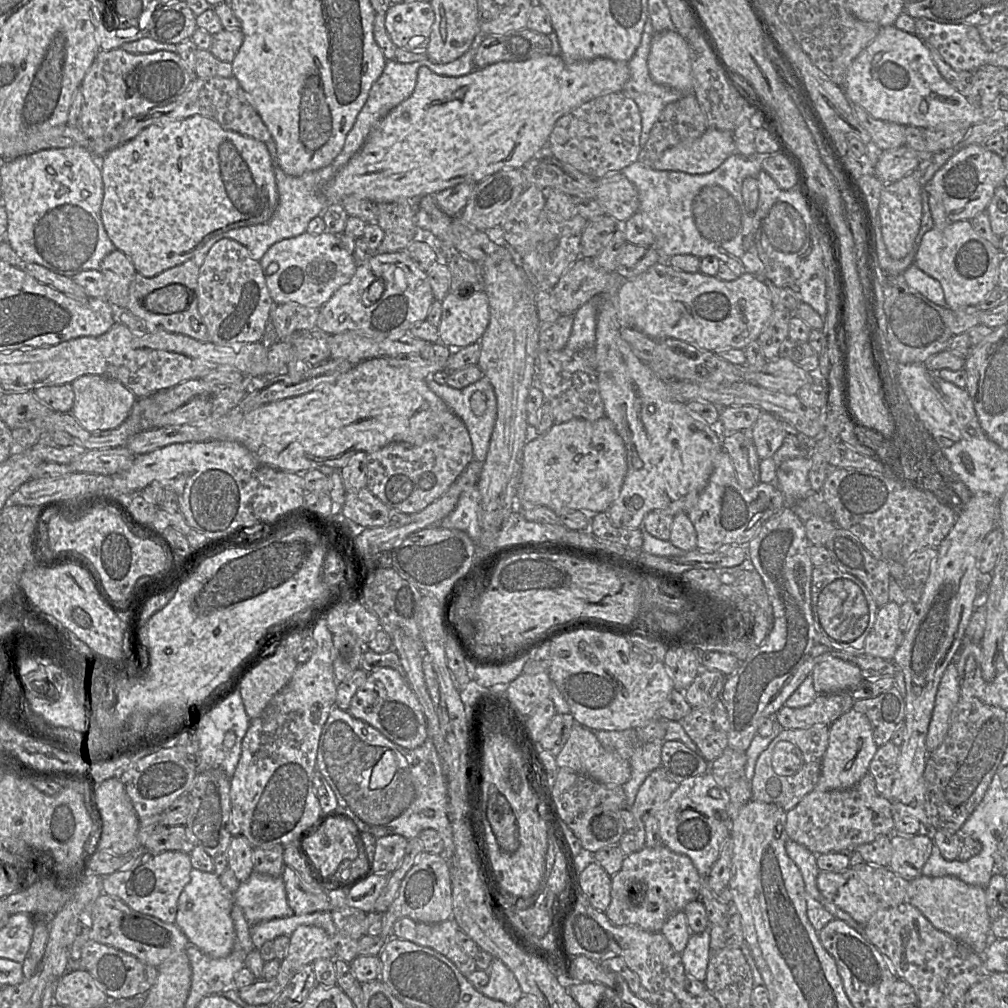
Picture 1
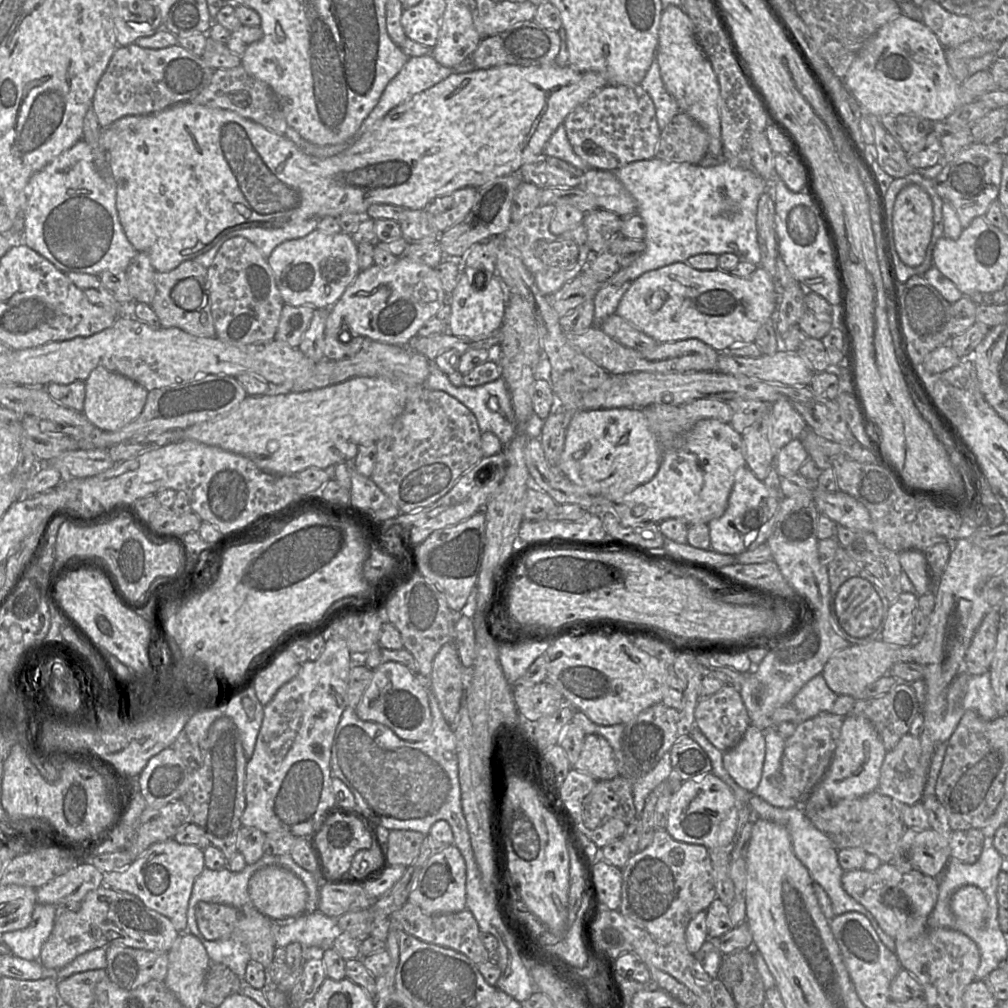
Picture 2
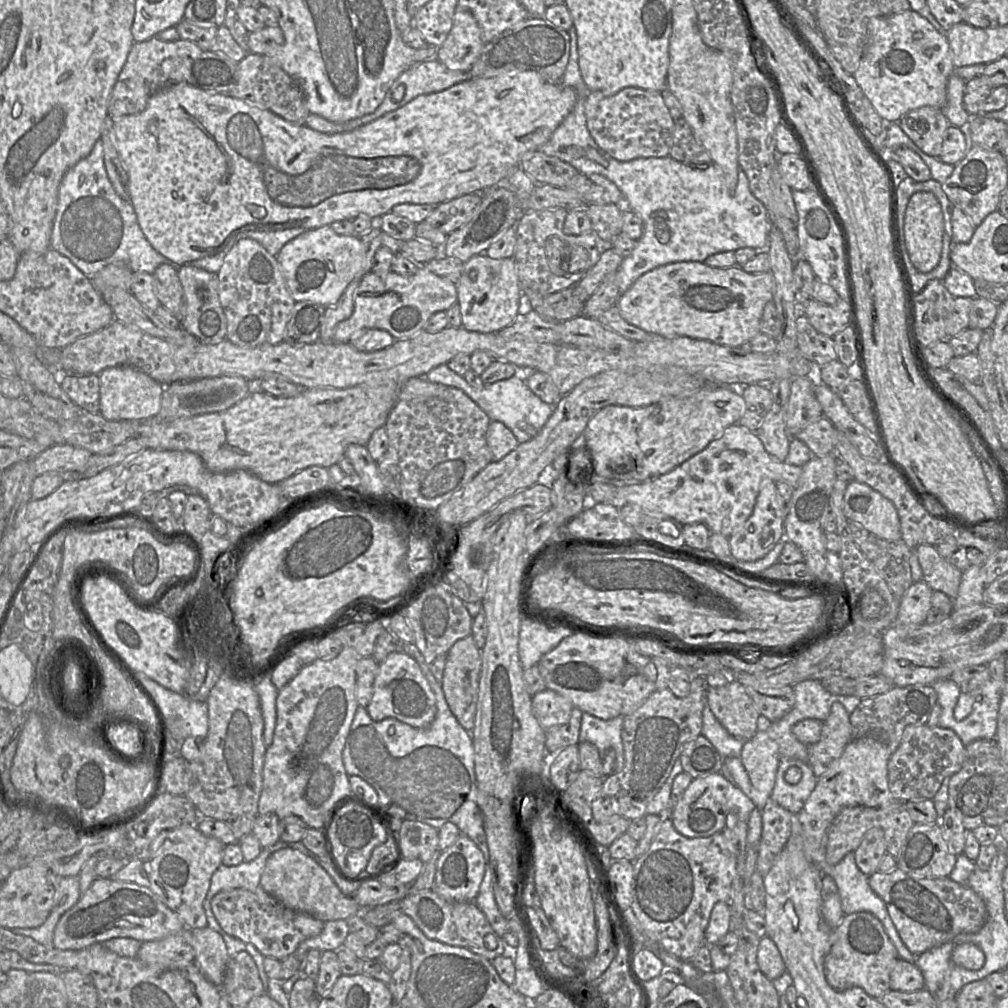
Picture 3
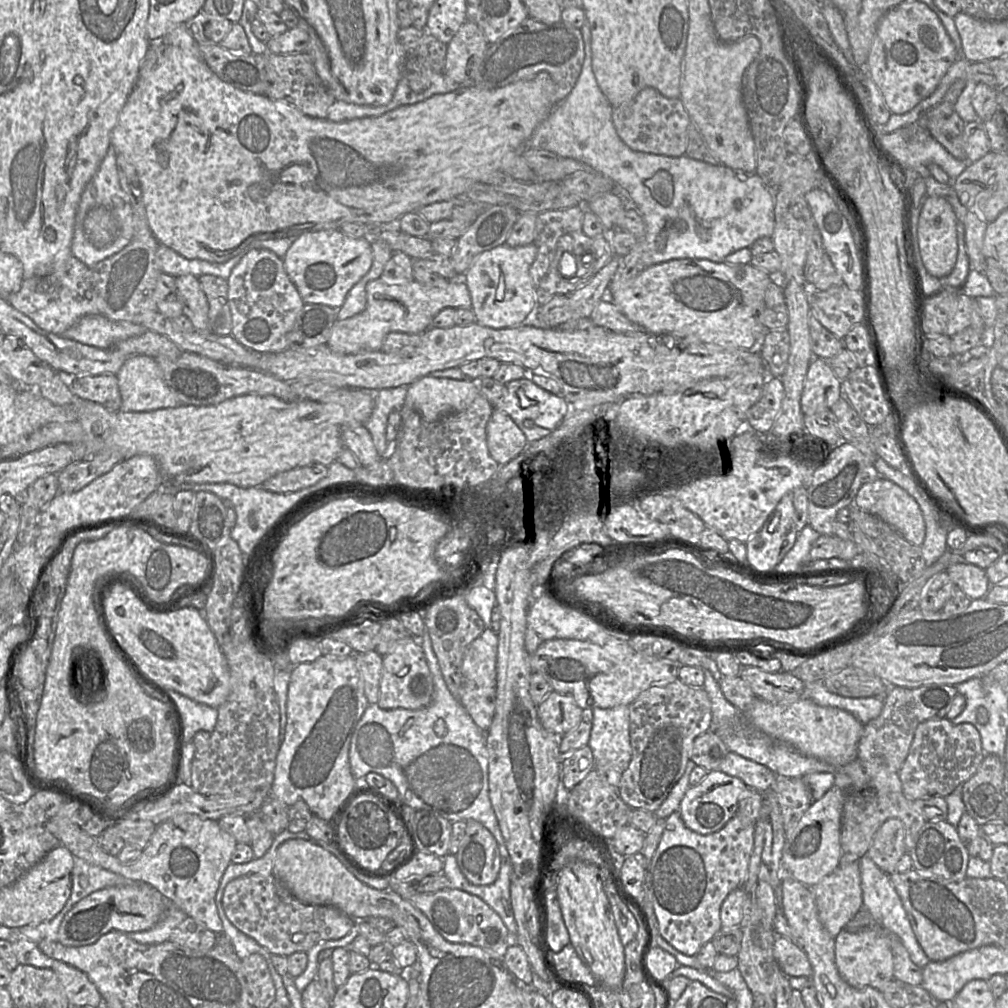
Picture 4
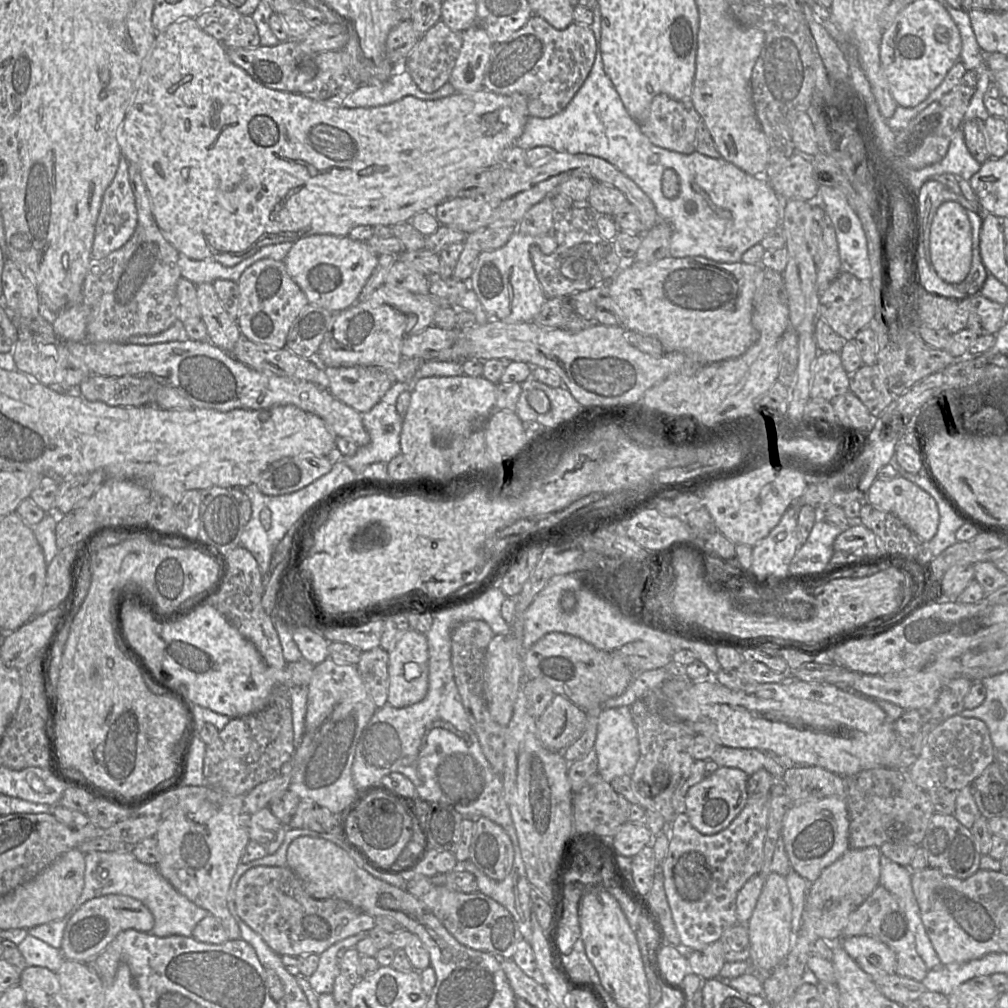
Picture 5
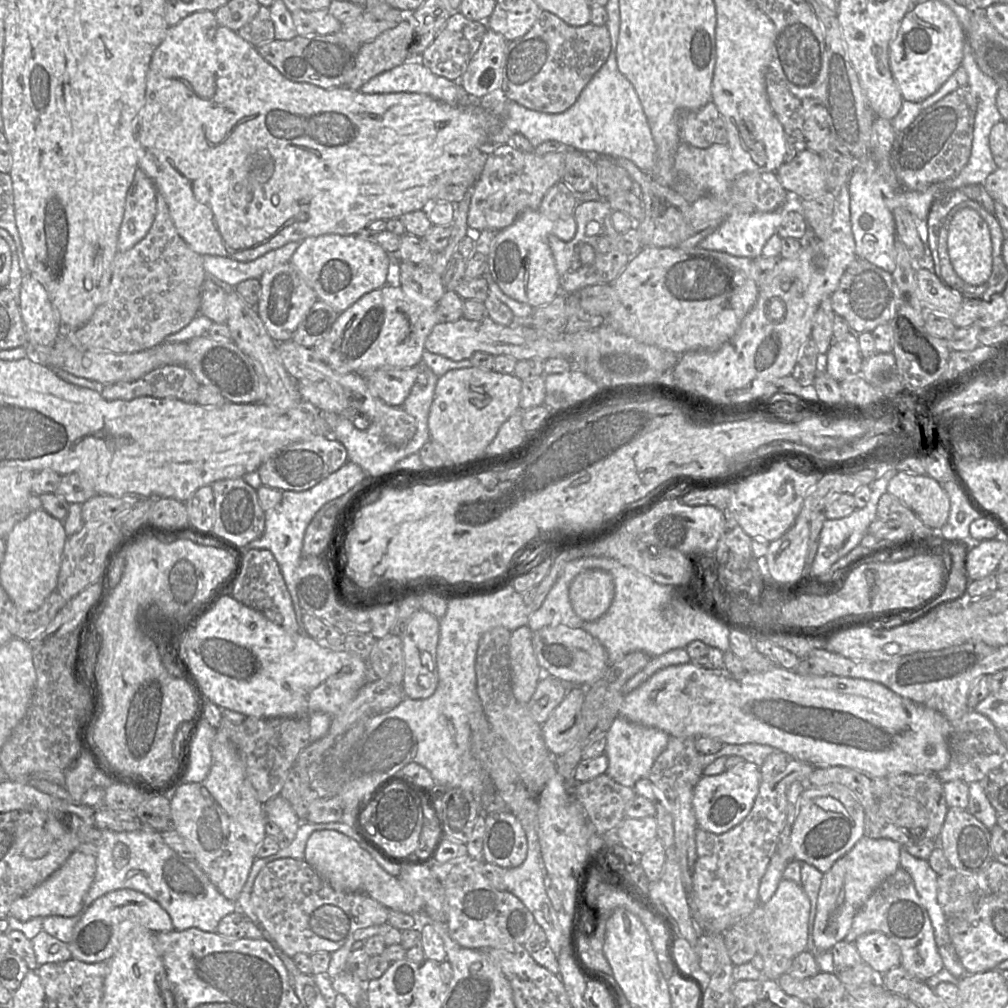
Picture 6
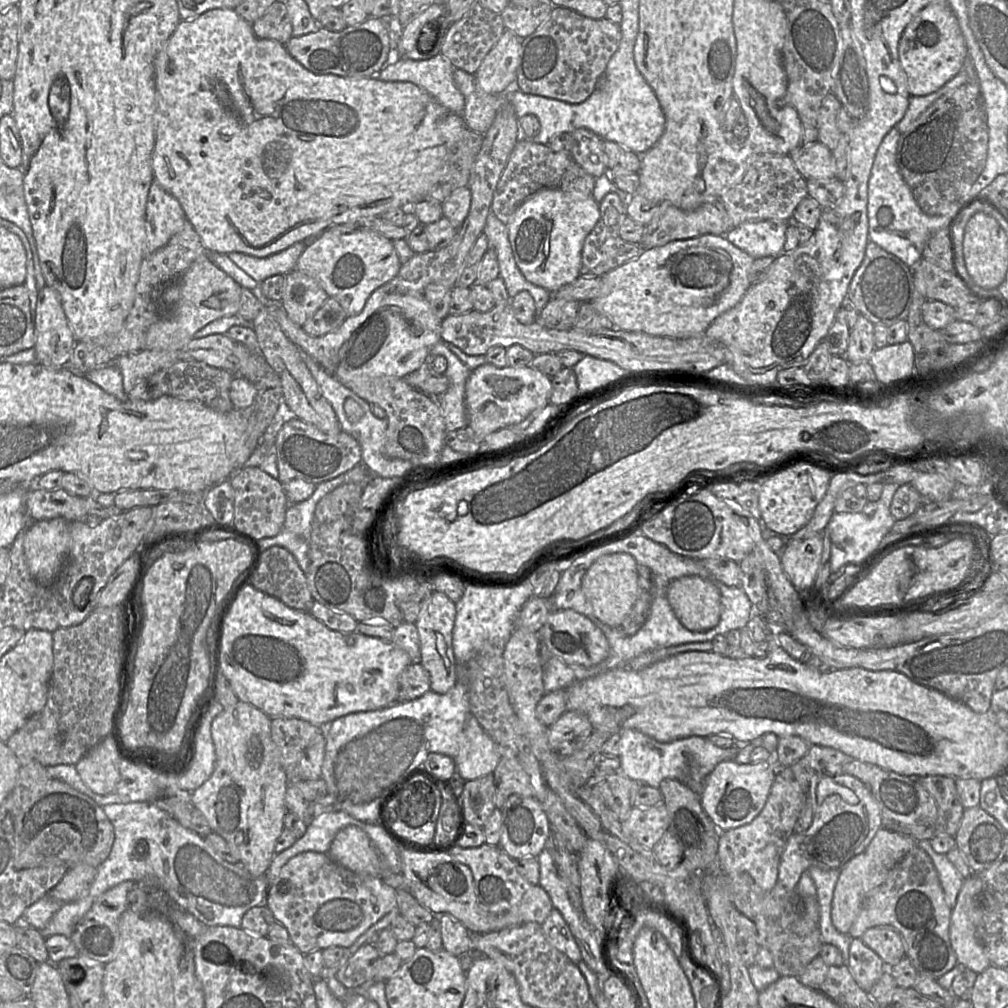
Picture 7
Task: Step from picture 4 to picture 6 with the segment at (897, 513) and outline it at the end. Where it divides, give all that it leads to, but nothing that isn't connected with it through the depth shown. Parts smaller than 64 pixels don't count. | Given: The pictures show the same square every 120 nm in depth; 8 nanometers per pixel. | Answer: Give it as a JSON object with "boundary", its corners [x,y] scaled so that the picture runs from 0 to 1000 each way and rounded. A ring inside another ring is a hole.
{"boundary":[[[890,469],[881,479],[880,489],[890,493],[922,524],[934,525],[942,509],[942,495],[935,481],[921,471]]]}

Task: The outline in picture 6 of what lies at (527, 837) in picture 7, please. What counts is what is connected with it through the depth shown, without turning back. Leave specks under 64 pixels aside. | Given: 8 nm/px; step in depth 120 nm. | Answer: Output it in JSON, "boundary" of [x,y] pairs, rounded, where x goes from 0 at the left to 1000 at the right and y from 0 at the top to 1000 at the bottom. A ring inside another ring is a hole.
{"boundary":[[[504,803],[482,807],[477,852],[498,861],[516,859],[523,850],[522,826]]]}

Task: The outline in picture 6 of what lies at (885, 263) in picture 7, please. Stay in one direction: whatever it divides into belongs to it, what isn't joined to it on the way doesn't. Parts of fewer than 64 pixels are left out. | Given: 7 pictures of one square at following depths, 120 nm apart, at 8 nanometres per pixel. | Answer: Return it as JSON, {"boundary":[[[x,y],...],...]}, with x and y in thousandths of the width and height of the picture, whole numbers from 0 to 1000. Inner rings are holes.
{"boundary":[[[849,256],[834,274],[823,299],[828,312],[836,314],[846,329],[854,331],[865,329],[876,320],[882,320],[895,303],[895,292],[883,270]]]}

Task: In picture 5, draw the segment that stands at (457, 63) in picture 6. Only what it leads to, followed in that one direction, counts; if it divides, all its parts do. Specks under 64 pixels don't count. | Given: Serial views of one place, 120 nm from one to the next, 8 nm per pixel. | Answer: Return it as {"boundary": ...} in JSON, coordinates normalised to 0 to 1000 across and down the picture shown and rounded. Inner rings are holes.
{"boundary":[[[436,21],[419,36],[402,60],[400,66],[419,91],[432,91],[445,80],[457,46],[458,32],[449,31],[440,22]]]}

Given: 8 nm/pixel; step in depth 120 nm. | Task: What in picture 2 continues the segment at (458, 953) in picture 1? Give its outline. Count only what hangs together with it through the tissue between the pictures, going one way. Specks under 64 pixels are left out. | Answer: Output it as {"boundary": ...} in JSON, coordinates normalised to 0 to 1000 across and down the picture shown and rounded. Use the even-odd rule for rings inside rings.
{"boundary":[[[403,895],[396,903],[386,909],[388,922],[399,922],[421,935],[449,941],[463,948],[471,956],[487,952],[494,940],[493,932],[485,926],[478,925],[470,908],[464,902],[454,906],[424,908],[413,898]]]}

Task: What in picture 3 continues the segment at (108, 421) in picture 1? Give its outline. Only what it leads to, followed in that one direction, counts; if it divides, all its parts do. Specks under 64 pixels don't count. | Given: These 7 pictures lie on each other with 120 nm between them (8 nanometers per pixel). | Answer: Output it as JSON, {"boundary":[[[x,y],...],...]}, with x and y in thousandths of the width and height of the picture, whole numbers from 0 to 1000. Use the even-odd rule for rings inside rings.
{"boundary":[[[131,363],[105,365],[98,372],[98,411],[110,418],[134,418],[154,414],[160,405],[164,385],[145,370]]]}

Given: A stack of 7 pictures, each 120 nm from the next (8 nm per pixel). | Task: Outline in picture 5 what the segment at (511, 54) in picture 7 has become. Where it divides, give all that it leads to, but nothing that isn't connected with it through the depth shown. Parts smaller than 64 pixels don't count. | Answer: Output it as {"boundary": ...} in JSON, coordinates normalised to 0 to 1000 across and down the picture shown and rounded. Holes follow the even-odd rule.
{"boundary":[[[474,24],[458,32],[458,46],[445,80],[453,91],[479,88],[479,76],[491,43]]]}

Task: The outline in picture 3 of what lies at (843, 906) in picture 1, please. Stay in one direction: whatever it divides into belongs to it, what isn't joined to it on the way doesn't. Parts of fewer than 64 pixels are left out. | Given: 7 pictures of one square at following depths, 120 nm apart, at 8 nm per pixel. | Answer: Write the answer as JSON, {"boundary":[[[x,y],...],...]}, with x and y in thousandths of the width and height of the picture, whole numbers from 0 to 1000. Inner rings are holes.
{"boundary":[[[889,861],[862,868],[861,876],[877,894],[895,935],[908,948],[944,935],[951,927],[968,926],[979,914],[976,893],[962,880],[941,871],[906,871]]]}

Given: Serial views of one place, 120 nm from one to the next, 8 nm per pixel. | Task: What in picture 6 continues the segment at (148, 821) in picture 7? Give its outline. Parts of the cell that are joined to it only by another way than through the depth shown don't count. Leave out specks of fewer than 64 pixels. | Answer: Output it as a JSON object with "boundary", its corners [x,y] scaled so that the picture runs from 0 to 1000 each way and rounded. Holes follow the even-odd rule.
{"boundary":[[[101,822],[100,839],[94,850],[94,871],[82,893],[80,904],[71,910],[43,911],[42,924],[63,936],[70,935],[74,918],[93,894],[118,882],[135,883],[157,895],[169,908],[174,924],[195,921],[214,925],[219,912],[236,902],[235,894],[220,888],[191,850],[174,845],[163,835],[161,826],[155,823],[114,825]]]}

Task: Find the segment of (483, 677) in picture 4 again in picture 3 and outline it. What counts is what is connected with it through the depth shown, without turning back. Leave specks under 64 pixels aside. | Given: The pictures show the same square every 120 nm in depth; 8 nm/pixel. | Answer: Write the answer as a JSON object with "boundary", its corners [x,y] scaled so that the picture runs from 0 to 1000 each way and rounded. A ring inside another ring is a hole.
{"boundary":[[[465,630],[454,635],[443,649],[437,681],[447,706],[455,718],[465,726],[467,726],[471,720],[476,667],[477,645],[472,641],[469,632]]]}

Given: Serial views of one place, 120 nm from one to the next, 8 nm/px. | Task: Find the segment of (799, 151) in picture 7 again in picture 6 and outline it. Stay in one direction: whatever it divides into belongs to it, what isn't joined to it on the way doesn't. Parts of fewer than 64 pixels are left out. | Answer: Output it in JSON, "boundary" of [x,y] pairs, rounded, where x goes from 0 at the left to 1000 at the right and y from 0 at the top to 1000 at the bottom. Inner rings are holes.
{"boundary":[[[803,149],[774,165],[770,174],[784,196],[794,198],[820,188],[814,156]]]}

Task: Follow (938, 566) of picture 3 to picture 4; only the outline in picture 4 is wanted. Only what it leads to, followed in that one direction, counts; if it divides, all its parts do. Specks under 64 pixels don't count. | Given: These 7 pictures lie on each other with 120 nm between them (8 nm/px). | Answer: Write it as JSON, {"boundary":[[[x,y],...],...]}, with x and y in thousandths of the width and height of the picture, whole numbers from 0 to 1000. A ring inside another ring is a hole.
{"boundary":[[[950,559],[938,564],[947,581],[953,584],[962,594],[977,593],[983,580],[978,566],[965,560]]]}

